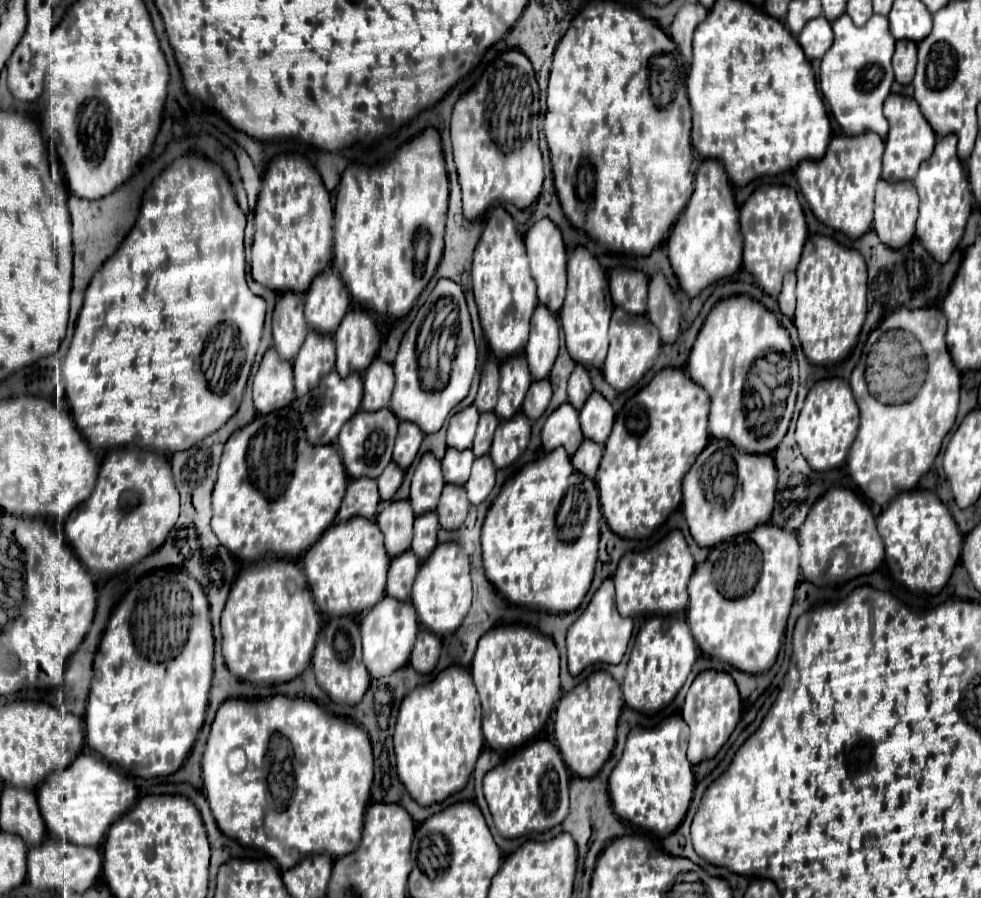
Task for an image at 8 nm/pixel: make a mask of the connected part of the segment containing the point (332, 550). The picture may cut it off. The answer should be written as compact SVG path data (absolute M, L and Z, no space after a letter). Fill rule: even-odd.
M353 516L347 522L333 524L323 532L323 538L311 546L303 556L303 570L313 600L321 612L329 616L355 616L375 606L385 594L385 580L389 570L389 554L383 544L383 532L377 522Z

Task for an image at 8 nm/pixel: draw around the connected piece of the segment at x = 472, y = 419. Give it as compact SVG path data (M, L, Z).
M473 404L453 414L449 418L449 428L447 428L447 446L457 450L471 448L477 422L479 422L479 410Z

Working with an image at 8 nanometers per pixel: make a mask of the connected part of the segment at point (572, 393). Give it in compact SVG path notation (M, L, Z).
M575 364L575 370L573 374L569 376L569 386L567 386L567 394L569 394L569 402L581 410L583 402L587 400L587 394L593 392L593 386L591 386L591 378L589 378L589 372L583 364Z

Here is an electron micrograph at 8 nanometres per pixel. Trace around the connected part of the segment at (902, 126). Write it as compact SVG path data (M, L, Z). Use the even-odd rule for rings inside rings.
M889 94L883 104L883 114L889 120L889 134L885 140L885 154L883 154L883 178L887 182L913 180L919 170L919 164L931 156L931 150L937 142L937 134L933 132L919 104L911 96Z

